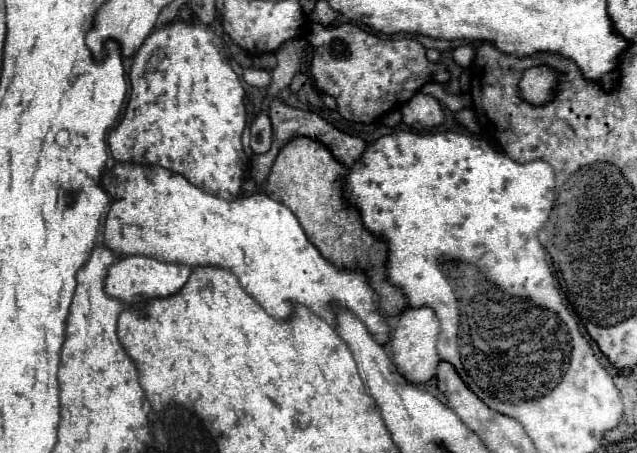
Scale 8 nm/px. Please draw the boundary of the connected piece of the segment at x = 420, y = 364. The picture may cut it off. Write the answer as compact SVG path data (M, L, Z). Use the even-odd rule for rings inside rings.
M409 307L399 315L399 323L391 335L391 355L399 373L407 381L427 383L435 375L435 369L439 365L439 355L437 355L439 333L441 333L439 319L431 307L419 307L419 309Z

